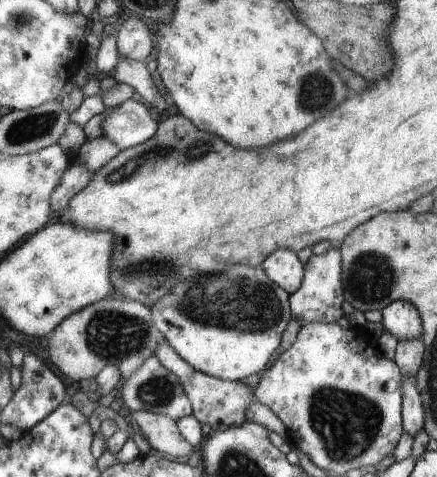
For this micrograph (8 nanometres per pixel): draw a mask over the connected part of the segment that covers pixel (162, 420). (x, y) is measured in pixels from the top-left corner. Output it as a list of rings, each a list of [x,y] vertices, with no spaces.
[[[134,410],[129,414],[129,419],[148,440],[151,448],[164,455],[169,453],[178,457],[195,450],[181,433],[178,421],[169,415],[152,413],[150,410]]]

